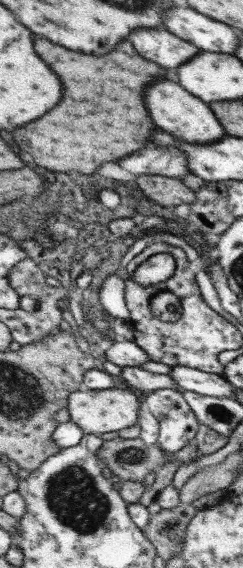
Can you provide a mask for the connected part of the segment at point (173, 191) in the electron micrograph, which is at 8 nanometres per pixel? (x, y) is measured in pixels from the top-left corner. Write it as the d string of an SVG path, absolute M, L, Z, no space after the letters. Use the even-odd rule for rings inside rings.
M142 174L137 175L135 182L148 198L164 206L190 204L195 199L194 191L174 177Z

